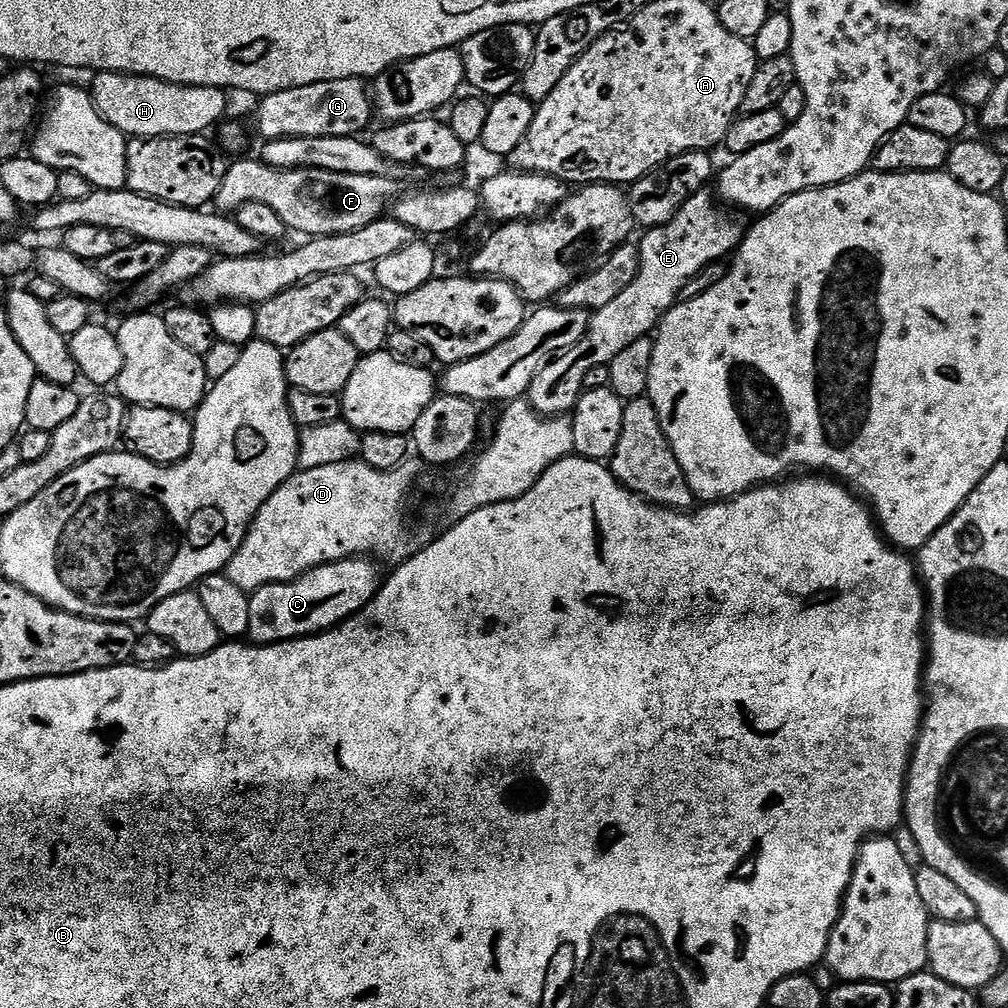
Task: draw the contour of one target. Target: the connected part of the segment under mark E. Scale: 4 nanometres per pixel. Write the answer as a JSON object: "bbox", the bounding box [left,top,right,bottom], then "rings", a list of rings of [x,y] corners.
{"bbox":[526,191,746,416],"rings":[[[711,191],[694,194],[674,214],[670,223],[649,228],[638,240],[640,269],[638,278],[602,310],[591,313],[586,334],[574,346],[548,361],[530,382],[526,399],[541,416],[562,416],[571,413],[576,399],[584,391],[582,378],[589,370],[608,366],[618,353],[626,350],[630,342],[638,342],[643,336],[651,337],[659,329],[660,321],[680,298],[682,286],[693,280],[703,268],[721,263],[731,257],[744,241],[746,224],[739,220],[735,211],[722,206]]]}

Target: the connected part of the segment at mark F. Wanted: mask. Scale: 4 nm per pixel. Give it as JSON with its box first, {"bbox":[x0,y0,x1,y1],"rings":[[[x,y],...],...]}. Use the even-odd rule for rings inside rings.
{"bbox":[214,158,397,238],"rings":[[[244,158],[233,159],[228,165],[214,201],[215,211],[235,214],[246,202],[262,202],[262,206],[270,206],[270,210],[282,218],[285,229],[292,231],[293,228],[304,238],[341,236],[362,230],[362,226],[381,219],[397,195],[397,181],[386,176],[338,174],[312,168],[276,169],[260,158],[240,159]]]}

